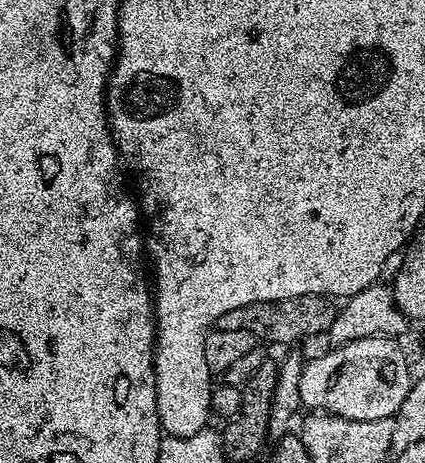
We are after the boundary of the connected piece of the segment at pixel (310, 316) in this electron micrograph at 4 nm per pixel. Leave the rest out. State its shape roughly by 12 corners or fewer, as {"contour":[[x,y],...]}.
{"contour":[[325,295],[229,309],[214,330],[245,329],[257,341],[295,343],[330,332]]}

